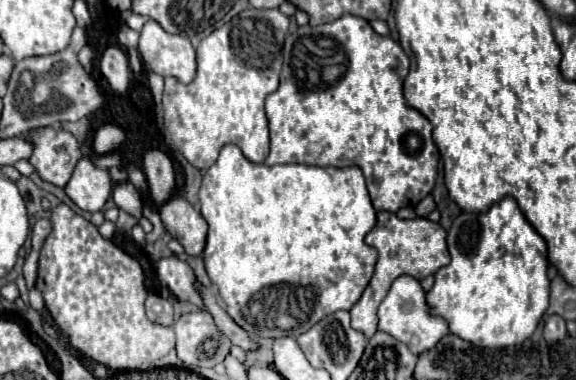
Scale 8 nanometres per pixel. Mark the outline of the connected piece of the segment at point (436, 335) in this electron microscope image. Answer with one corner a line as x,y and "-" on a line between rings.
401,275
393,281
389,293
379,305
377,317
379,317
379,331
385,331
397,341
405,343
409,351
413,351
415,355
421,355
421,351
433,349
449,333
449,323
439,315
431,315
421,283
409,275

